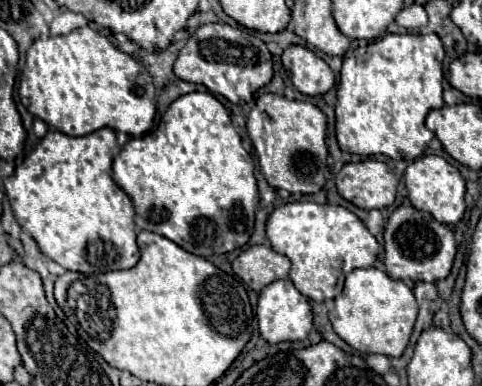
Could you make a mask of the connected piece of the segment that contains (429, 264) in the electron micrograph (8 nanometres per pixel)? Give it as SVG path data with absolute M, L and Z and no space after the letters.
M400 205L388 217L384 229L384 265L390 279L440 281L450 275L454 255L454 233L448 225L438 223L432 215L418 211L412 205Z

